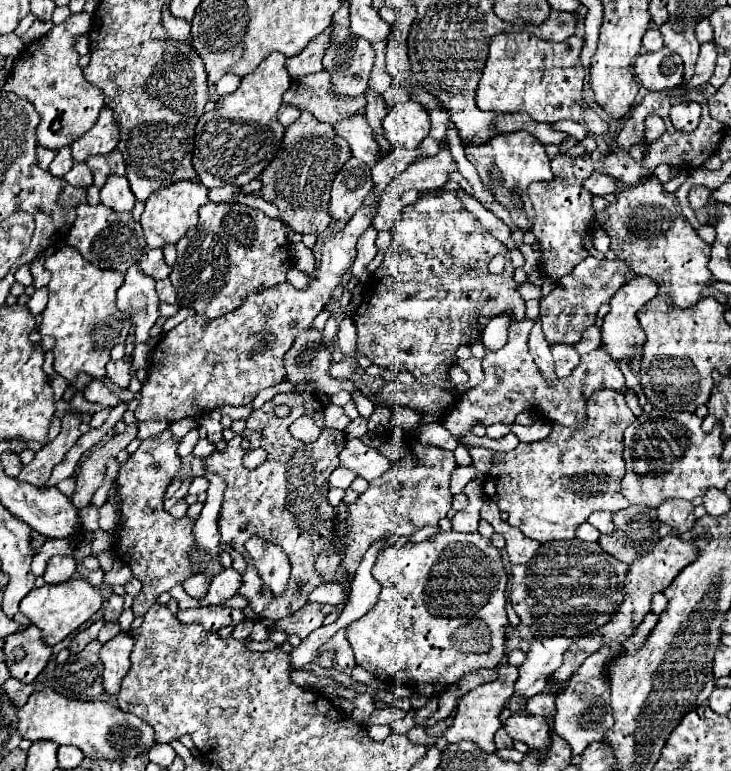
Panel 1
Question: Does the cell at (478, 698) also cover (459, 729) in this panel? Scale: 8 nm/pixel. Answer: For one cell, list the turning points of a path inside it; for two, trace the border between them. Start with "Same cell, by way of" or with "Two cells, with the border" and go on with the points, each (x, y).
Same cell, by way of (469, 713)

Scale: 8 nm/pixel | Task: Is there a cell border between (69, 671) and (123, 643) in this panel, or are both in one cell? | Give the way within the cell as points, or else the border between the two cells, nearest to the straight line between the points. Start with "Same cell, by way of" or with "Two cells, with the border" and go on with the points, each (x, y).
Two cells, with the border (103, 645), (102, 649), (100, 650), (99, 657), (102, 661), (102, 664), (104, 665), (104, 671), (102, 674), (102, 686), (104, 687), (104, 693)

